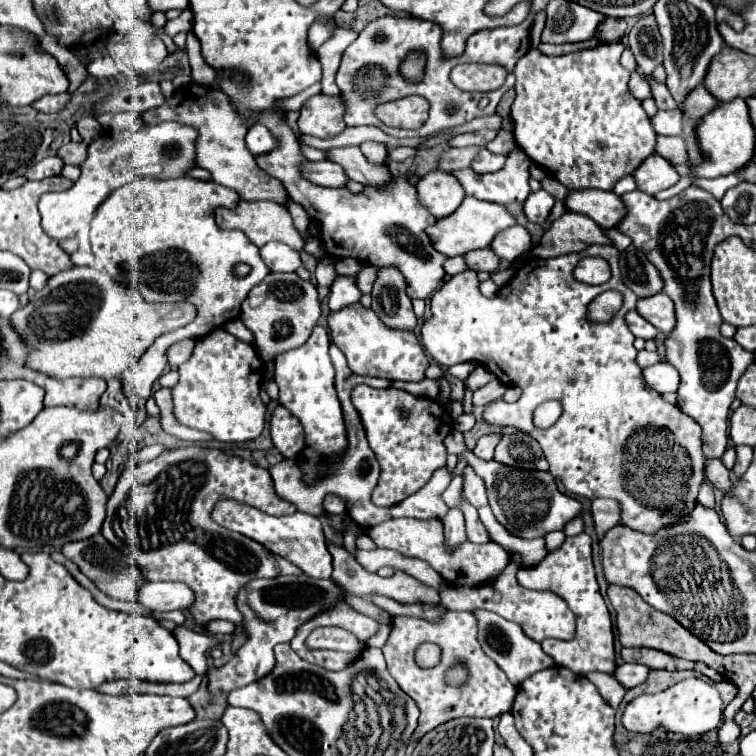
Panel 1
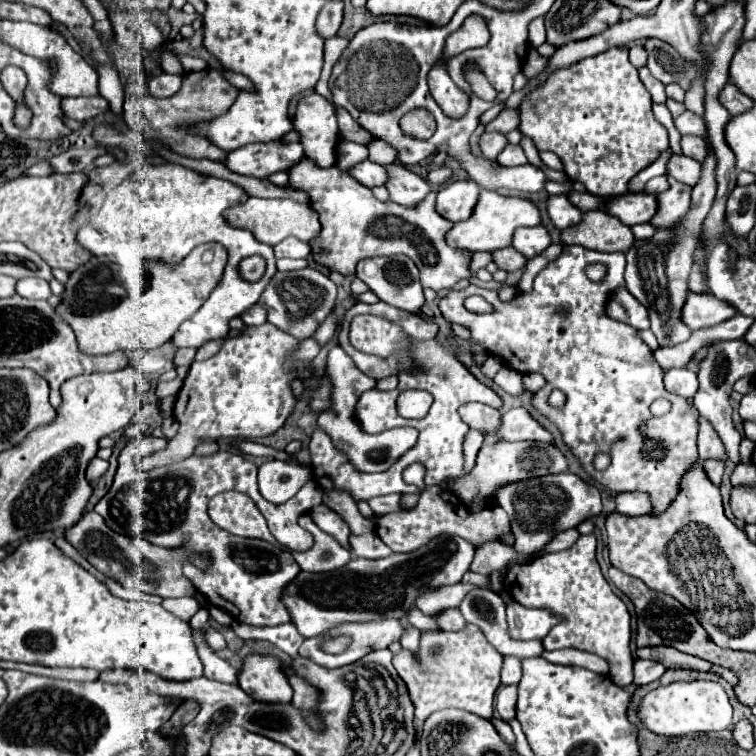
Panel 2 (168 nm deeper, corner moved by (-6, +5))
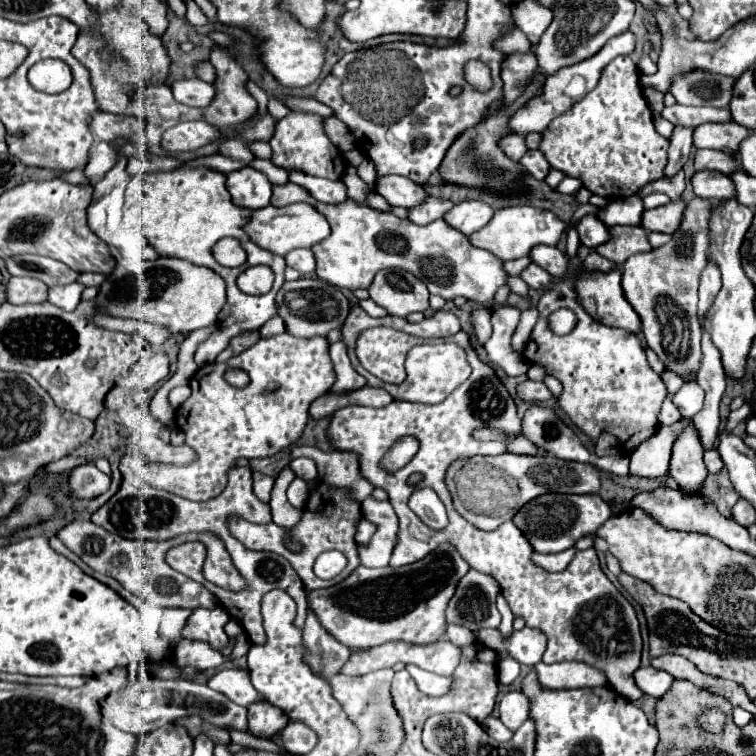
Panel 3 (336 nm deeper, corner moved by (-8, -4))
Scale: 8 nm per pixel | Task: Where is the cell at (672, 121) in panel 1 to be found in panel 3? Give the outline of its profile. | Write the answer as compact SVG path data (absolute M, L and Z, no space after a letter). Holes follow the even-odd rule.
M700 124L694 130L694 146L696 148L714 148L714 150L730 150L738 152L738 146L744 138L748 138L752 130L736 124Z

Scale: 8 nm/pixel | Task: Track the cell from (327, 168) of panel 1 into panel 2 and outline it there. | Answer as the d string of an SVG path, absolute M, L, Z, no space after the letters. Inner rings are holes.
M362 161L354 167L348 169L348 173L362 185L366 187L376 187L376 185L384 185L386 183L386 171L382 165L372 163L372 161Z

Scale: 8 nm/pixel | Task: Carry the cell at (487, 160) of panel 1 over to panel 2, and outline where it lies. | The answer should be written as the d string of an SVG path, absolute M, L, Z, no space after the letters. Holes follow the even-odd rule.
M506 145L504 151L496 157L496 161L500 165L522 165L522 163L528 163L528 159L524 157L520 145Z

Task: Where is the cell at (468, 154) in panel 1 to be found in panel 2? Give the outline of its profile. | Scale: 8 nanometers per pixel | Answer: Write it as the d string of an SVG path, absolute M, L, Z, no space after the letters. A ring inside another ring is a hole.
M484 133L480 137L480 151L486 159L496 159L496 155L506 147L506 137L502 133Z

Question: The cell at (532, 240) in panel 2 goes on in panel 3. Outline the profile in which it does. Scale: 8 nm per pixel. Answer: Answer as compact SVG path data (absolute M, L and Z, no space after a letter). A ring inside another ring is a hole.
M534 246L530 258L538 266L548 270L548 274L552 274L554 278L562 278L562 276L568 274L568 256L566 256L566 252L560 252L558 248Z

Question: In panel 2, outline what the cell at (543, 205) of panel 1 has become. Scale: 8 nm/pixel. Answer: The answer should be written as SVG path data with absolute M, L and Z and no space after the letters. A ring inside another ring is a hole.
M550 195L548 201L546 201L546 207L548 207L548 215L554 223L556 229L566 229L570 227L572 223L576 223L578 219L582 219L582 213L580 209L576 209L566 195Z

